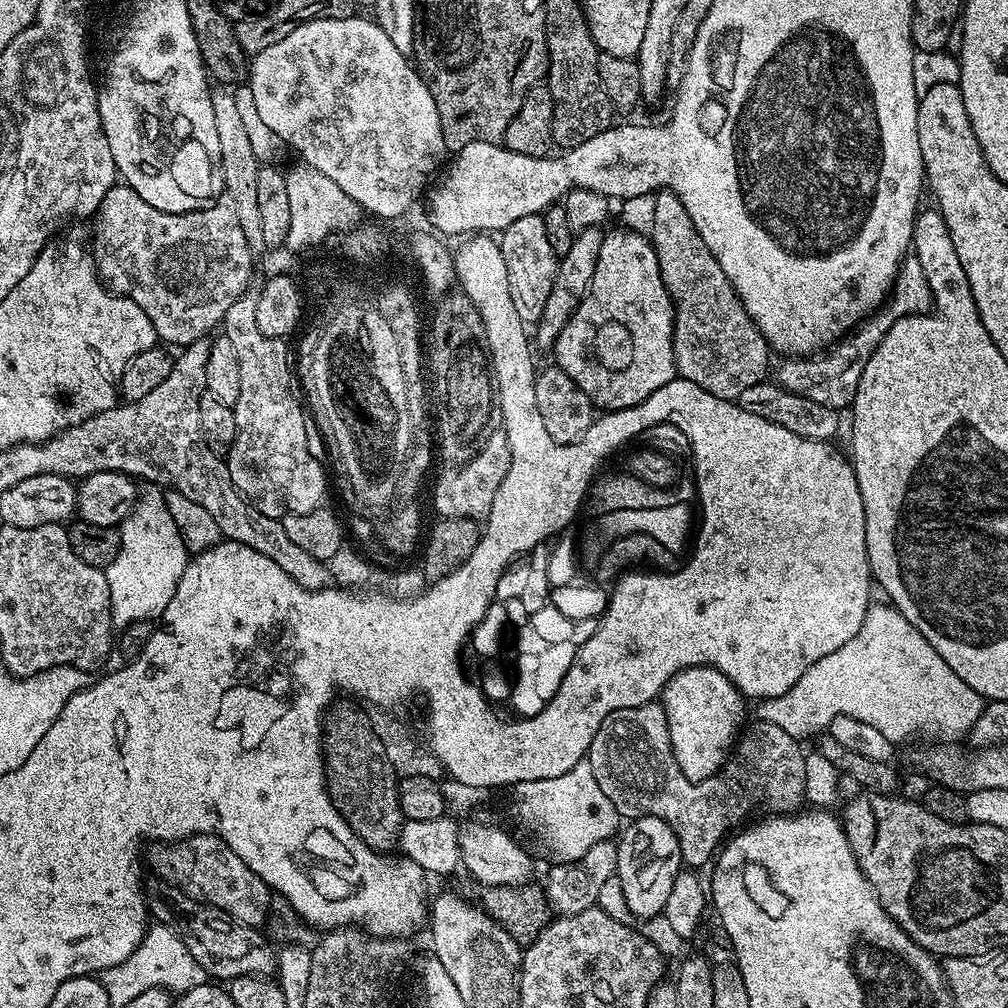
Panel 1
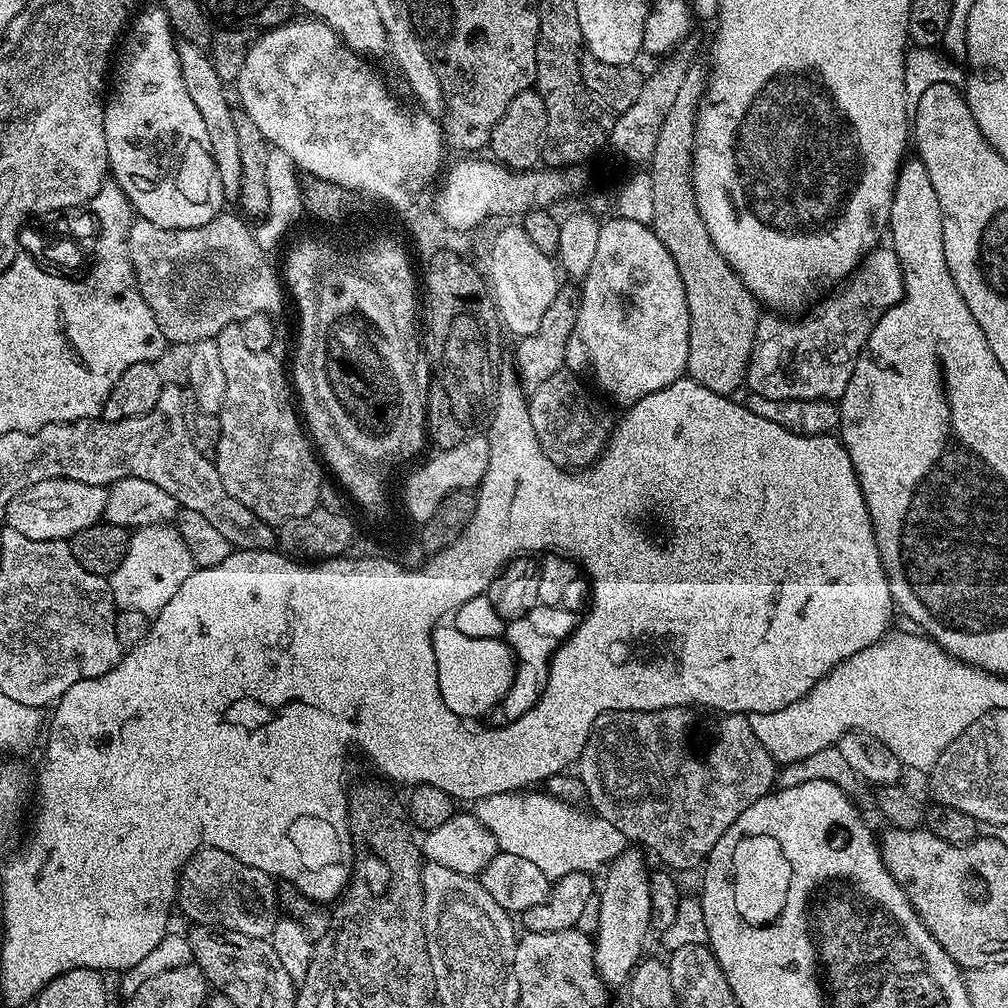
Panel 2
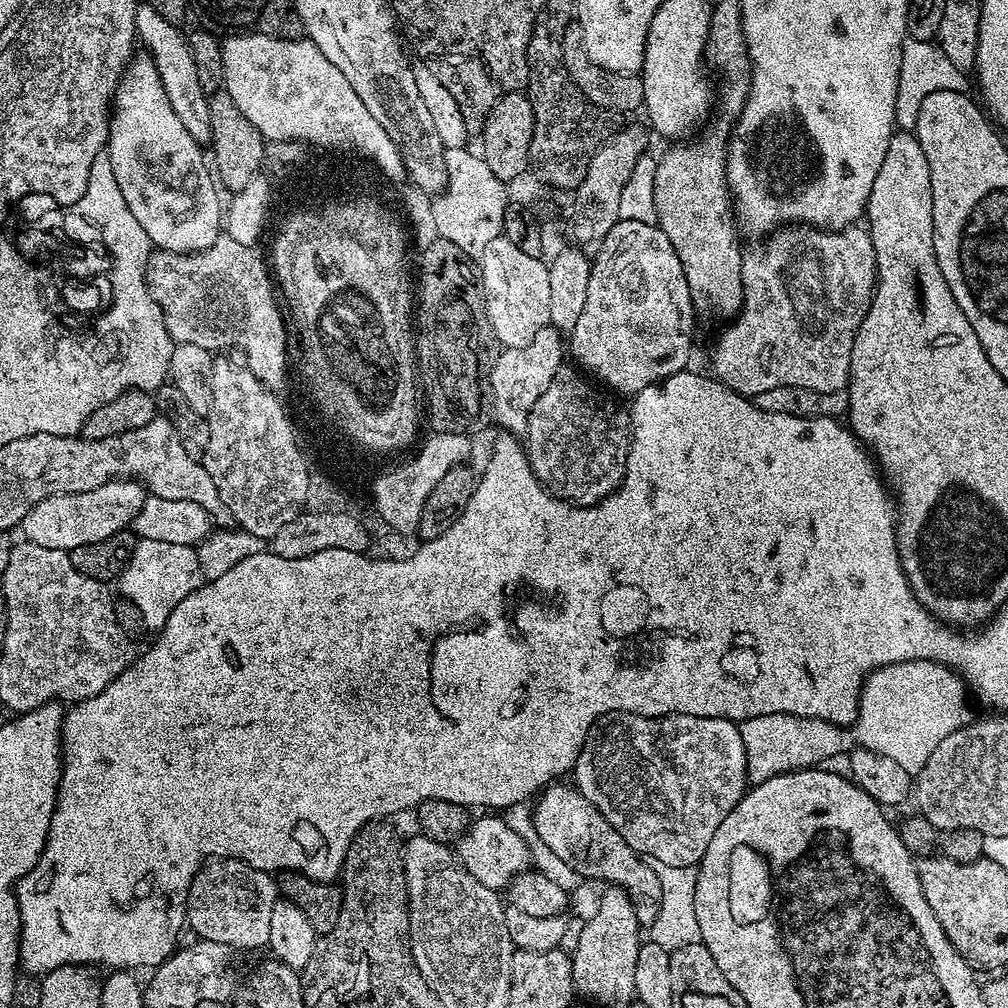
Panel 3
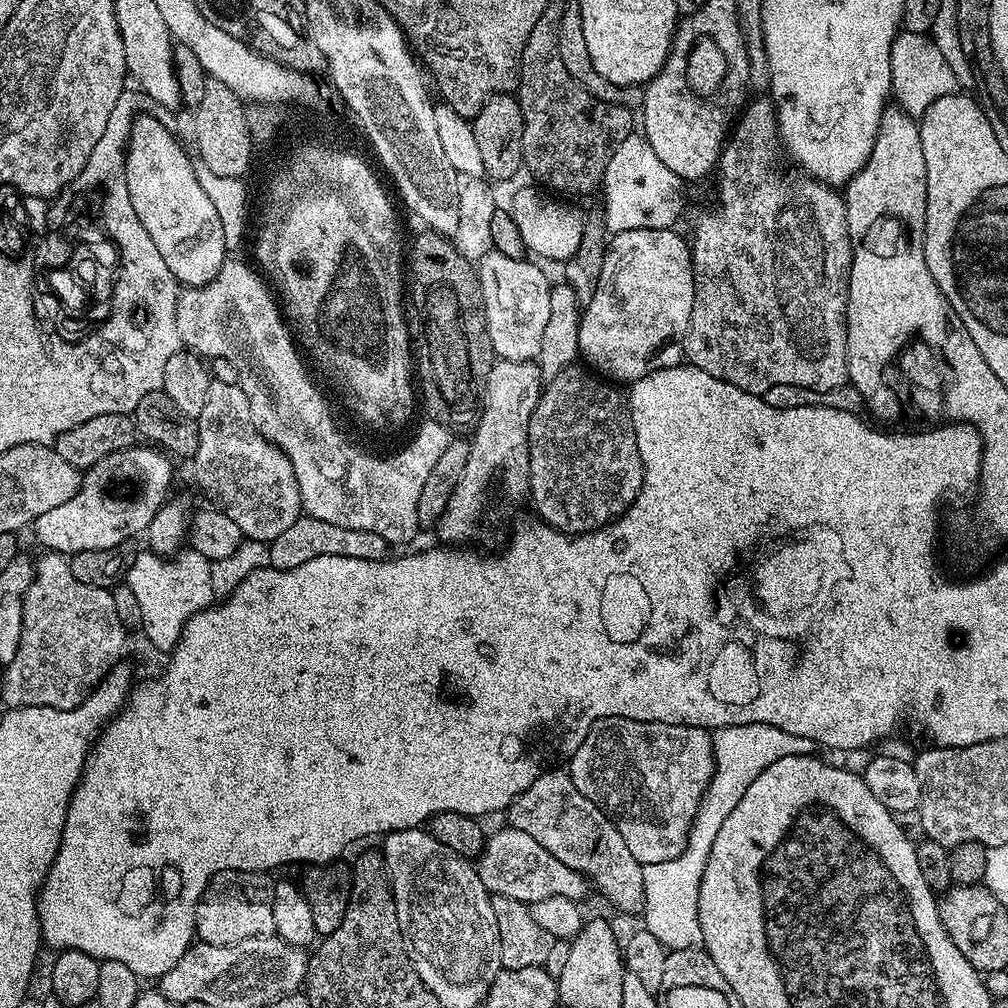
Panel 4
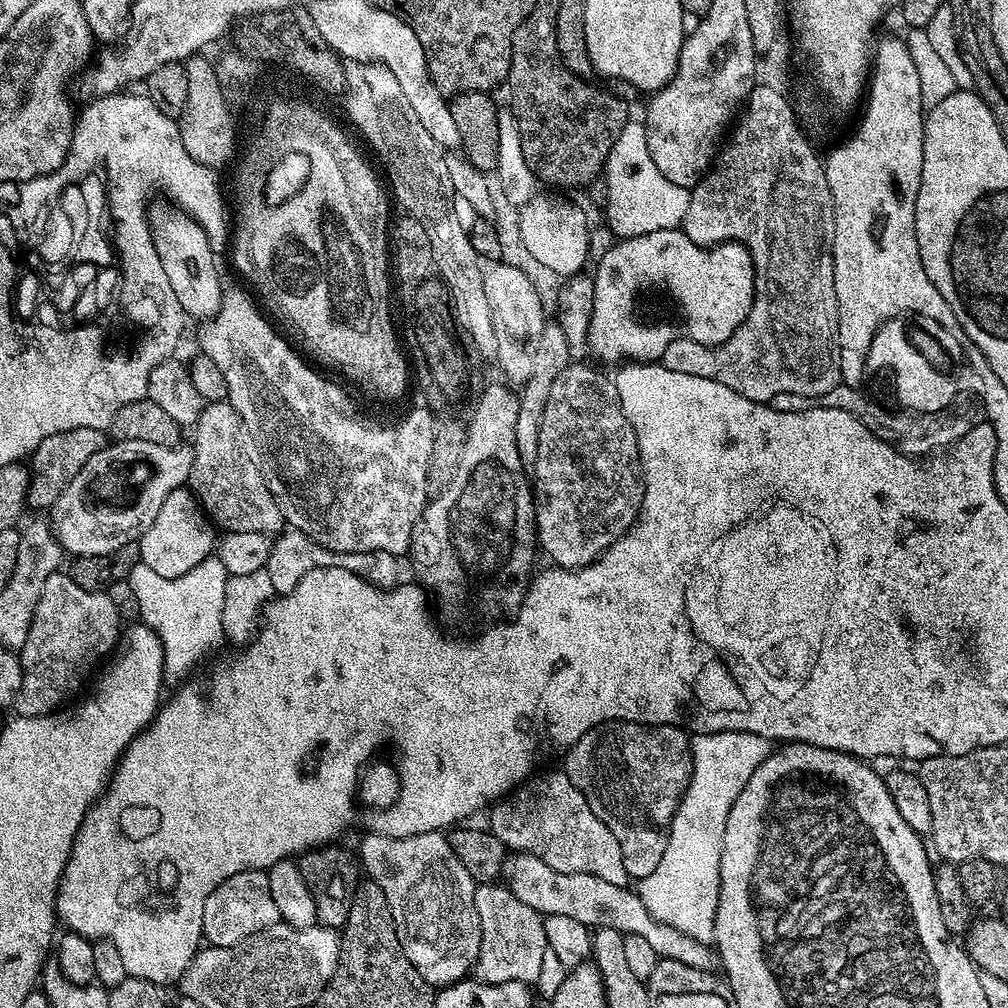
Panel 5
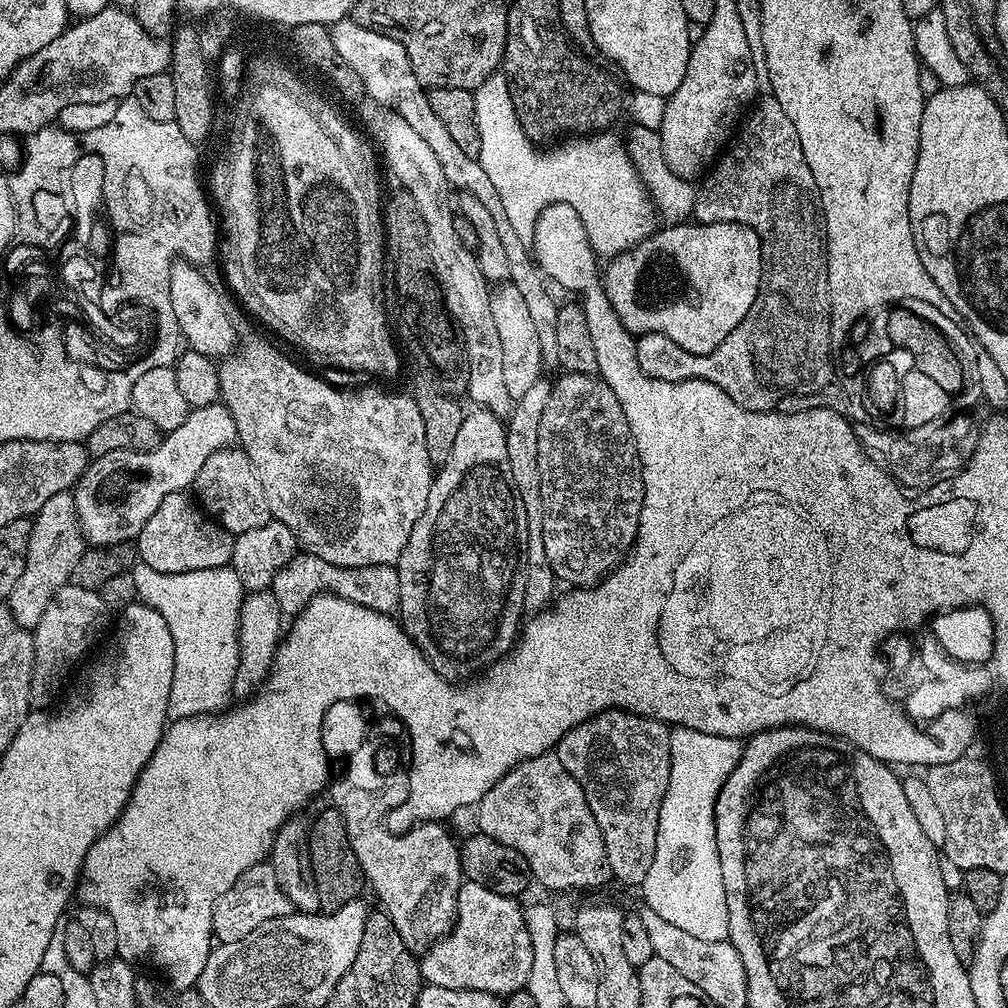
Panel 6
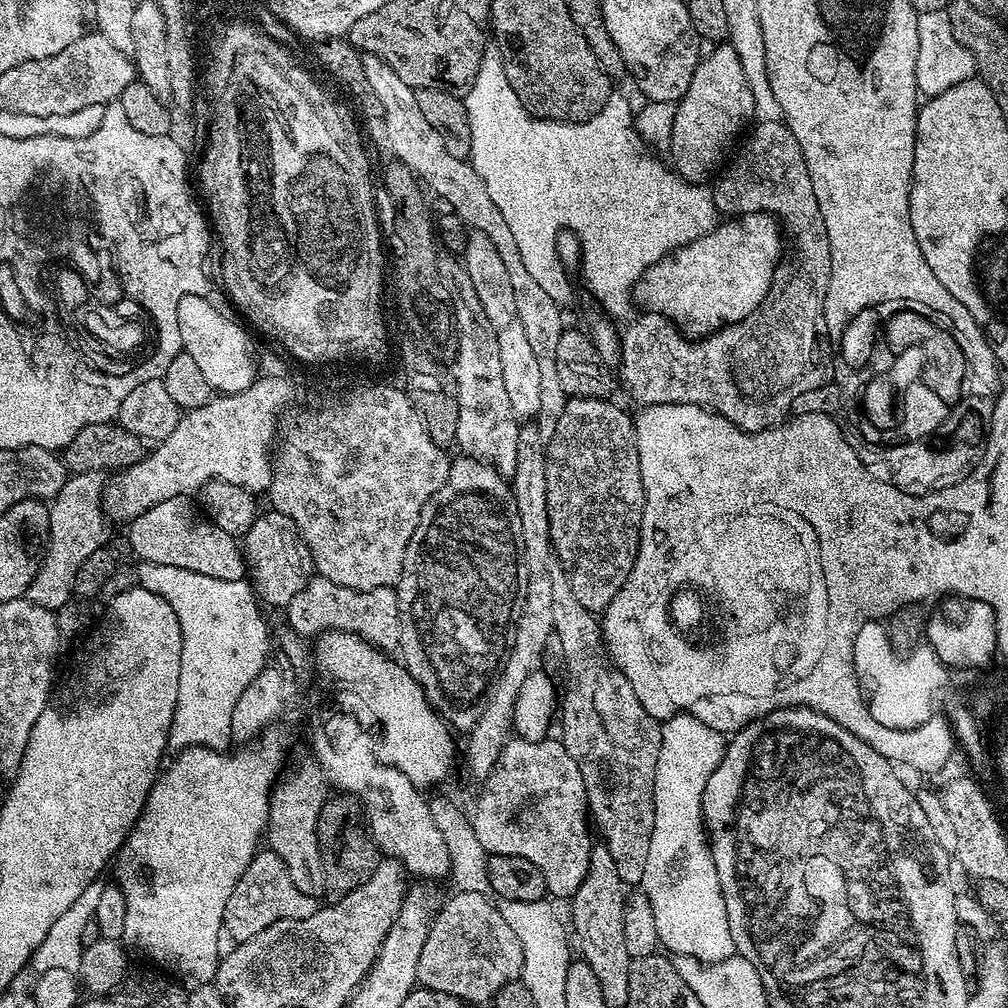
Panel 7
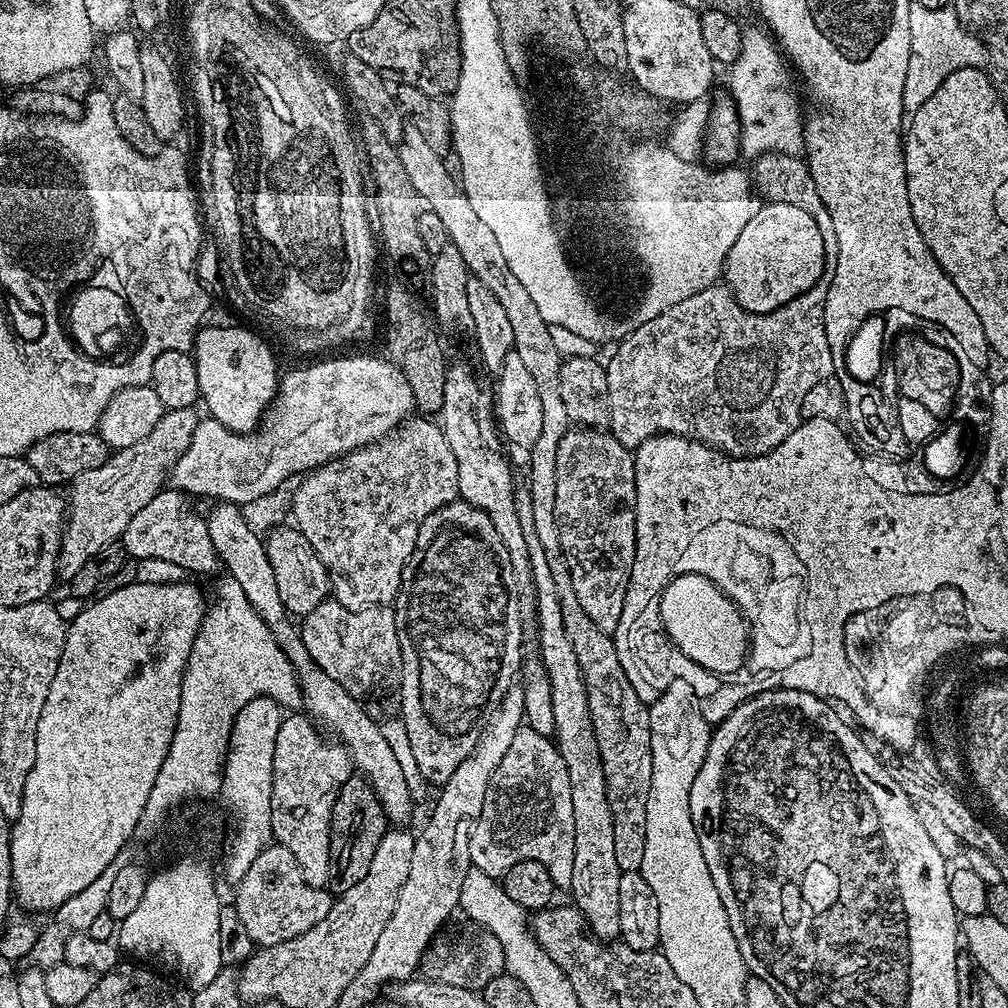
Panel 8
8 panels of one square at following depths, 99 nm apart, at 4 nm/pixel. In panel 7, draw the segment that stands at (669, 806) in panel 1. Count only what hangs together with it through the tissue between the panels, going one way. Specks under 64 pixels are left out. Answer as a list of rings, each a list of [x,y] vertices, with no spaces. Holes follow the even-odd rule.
[[[556,566],[552,570],[552,578],[554,640],[560,643],[565,662],[576,668],[568,689],[562,692],[562,703],[558,708],[558,736],[570,758],[578,762],[578,770],[586,786],[588,811],[595,827],[597,824],[604,835],[603,847],[608,849],[610,858],[614,858],[614,866],[618,866],[618,878],[622,878],[626,886],[639,885],[644,878],[646,857],[650,855],[650,838],[654,834],[654,766],[658,766],[658,750],[662,746],[661,721],[646,714],[623,671],[615,667],[604,668],[603,662],[596,657],[603,657],[606,652],[602,643],[602,624],[590,610],[586,610],[586,606],[582,606],[582,602],[578,602],[578,598],[574,598],[568,573]]]

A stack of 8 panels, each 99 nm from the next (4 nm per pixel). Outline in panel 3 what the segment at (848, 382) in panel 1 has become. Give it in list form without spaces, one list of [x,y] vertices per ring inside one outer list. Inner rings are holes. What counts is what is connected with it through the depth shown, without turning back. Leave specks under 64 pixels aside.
[[[788,226],[777,231],[771,240],[772,244],[761,252],[752,248],[743,253],[744,307],[734,317],[736,325],[717,338],[712,348],[711,371],[721,384],[749,398],[762,394],[762,390],[774,390],[776,386],[802,386],[802,390],[819,392],[845,391],[854,338],[876,291],[876,255],[868,229],[864,226],[839,230]]]

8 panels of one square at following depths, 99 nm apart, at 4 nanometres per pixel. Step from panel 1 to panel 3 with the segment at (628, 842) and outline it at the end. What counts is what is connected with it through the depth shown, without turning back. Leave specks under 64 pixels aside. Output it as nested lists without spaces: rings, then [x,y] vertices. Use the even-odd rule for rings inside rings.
[[[607,887],[594,914],[584,920],[578,946],[571,953],[575,991],[604,1006],[624,1006],[635,999],[634,977],[642,943],[633,906],[623,888]]]

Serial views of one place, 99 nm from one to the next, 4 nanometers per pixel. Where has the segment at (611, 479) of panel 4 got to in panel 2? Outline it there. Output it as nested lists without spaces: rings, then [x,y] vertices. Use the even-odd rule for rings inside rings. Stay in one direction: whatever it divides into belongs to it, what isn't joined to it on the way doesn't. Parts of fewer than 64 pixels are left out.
[[[561,370],[550,374],[550,378],[546,378],[546,382],[535,385],[530,392],[528,413],[530,414],[530,422],[534,426],[534,434],[540,443],[540,449],[559,468],[565,470],[584,470],[599,460],[614,427],[613,417],[608,417],[607,410],[584,387],[586,387],[585,381],[575,372]]]

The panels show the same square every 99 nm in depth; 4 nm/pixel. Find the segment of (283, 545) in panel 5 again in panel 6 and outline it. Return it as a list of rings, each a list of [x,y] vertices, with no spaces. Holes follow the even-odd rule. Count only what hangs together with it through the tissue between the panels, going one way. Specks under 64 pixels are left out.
[[[297,554],[285,568],[280,568],[278,574],[274,574],[270,590],[274,598],[278,598],[281,613],[288,618],[296,617],[315,596],[325,590],[331,590],[335,595],[367,608],[377,608],[379,612],[392,614],[400,607],[398,574],[390,564],[370,568],[343,568],[311,554]]]

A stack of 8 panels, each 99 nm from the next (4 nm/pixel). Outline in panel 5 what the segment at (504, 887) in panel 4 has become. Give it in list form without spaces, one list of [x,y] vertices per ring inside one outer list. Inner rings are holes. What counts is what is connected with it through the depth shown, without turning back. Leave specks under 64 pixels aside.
[[[515,851],[504,861],[502,880],[515,898],[532,907],[542,917],[566,914],[566,918],[575,918],[590,930],[613,928],[625,936],[646,938],[660,960],[677,960],[703,972],[712,972],[717,967],[718,957],[709,945],[682,934],[682,930],[674,930],[674,926],[655,920],[650,910],[646,910],[639,891],[632,889],[631,892],[631,887],[614,886],[614,882],[594,878],[594,874],[559,872],[554,870],[554,866],[546,866],[546,862],[534,854]]]

